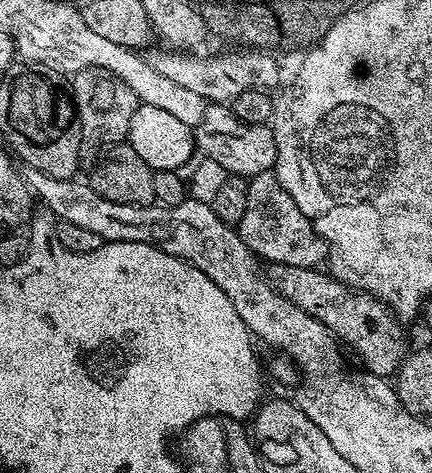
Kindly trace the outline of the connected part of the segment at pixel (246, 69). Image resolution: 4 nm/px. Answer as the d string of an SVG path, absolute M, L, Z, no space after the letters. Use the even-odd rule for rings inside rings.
M163 49L167 51L151 51L146 52L145 58L149 65L153 65L153 69L157 69L157 73L164 74L169 77L169 81L176 82L184 89L189 89L193 93L197 93L197 97L206 99L211 105L227 105L231 100L235 99L241 93L246 91L254 91L256 89L271 89L275 83L275 78L279 75L279 67L275 64L274 54L264 53L259 49L243 49L237 55L195 55L190 59L190 54L176 53L171 49Z

